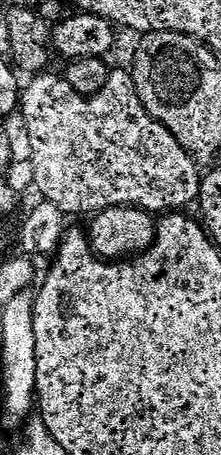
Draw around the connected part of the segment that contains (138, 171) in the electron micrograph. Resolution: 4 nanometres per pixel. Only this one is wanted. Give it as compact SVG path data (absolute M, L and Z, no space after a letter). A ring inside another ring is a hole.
M113 69L109 76L108 83L96 95L84 97L71 87L67 80L59 73L41 72L31 79L32 82L23 87L22 97L20 99L19 109L22 111L26 120L26 128L30 128L30 148L32 149L32 159L34 160L34 190L40 193L39 197L43 201L50 204L56 204L65 216L72 214L88 214L87 216L95 216L100 214L106 208L114 208L115 206L138 206L141 210L151 212L153 215L160 216L165 212L180 212L197 201L200 197L200 180L202 177L201 167L195 158L186 152L186 148L182 148L182 144L178 144L178 140L174 140L174 136L169 132L161 122L154 120L150 116L150 112L146 112L146 108L142 104L142 100L136 91L136 85L132 79L131 73L127 69Z

